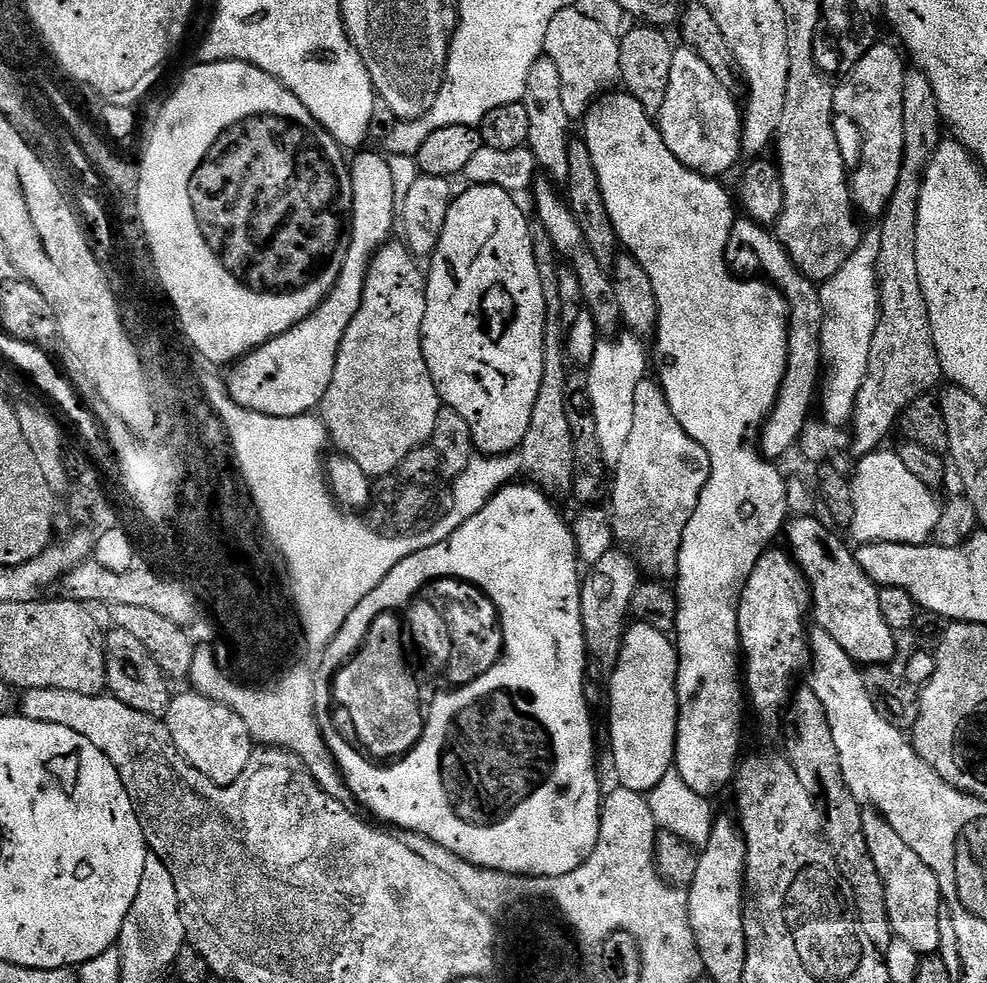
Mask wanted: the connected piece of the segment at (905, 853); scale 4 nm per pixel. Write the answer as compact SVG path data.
M868 810L864 812L864 833L866 834L866 846L870 850L870 858L874 858L874 866L878 866L878 874L884 883L886 890L886 910L890 914L890 926L893 937L902 942L907 942L909 946L914 946L914 950L921 954L936 954L940 949L940 912L942 916L942 897L938 880L934 878L934 872L890 826L890 822L884 819L879 812Z

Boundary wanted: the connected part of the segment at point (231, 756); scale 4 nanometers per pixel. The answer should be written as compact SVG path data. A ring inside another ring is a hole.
M187 690L181 696L173 695L168 701L166 723L178 750L206 778L215 784L233 784L246 770L254 751L254 741L246 722L226 706Z

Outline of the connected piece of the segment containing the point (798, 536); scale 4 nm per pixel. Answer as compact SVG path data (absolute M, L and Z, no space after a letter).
M815 515L798 516L786 528L787 547L800 567L810 593L810 616L816 619L815 627L826 630L826 634L830 634L830 638L834 638L834 642L838 642L856 664L891 665L896 656L898 636L882 618L879 606L881 589L866 575L862 566L858 566L853 549L848 549L835 536L835 531L828 532L829 525L823 519L816 519Z

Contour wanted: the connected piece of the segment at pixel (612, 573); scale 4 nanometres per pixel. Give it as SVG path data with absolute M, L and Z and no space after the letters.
M614 546L603 558L598 558L583 573L580 586L580 605L582 606L582 626L591 663L611 673L622 654L624 633L630 624L632 599L637 584L641 583L642 572L628 557L627 552Z

